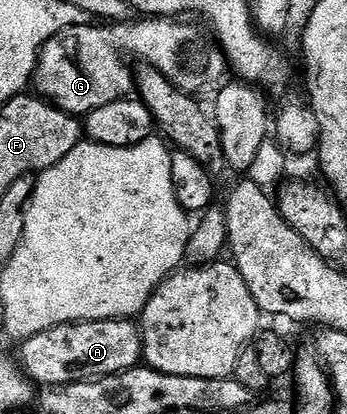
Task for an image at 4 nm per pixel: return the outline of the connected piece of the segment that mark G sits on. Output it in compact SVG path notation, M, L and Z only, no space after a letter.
M152 17L134 19L129 23L114 23L108 29L101 29L101 24L73 25L62 29L48 43L44 43L42 53L38 57L38 67L34 71L33 80L38 81L37 92L45 97L55 109L63 109L66 113L85 115L96 111L96 107L104 107L107 103L116 103L131 96L135 88L135 70L126 62L126 53L131 53L142 63L162 72L175 88L191 95L198 95L201 89L209 85L217 86L225 73L228 73L226 54L222 52L213 32L209 28L201 29L193 25L190 19L173 17Z

